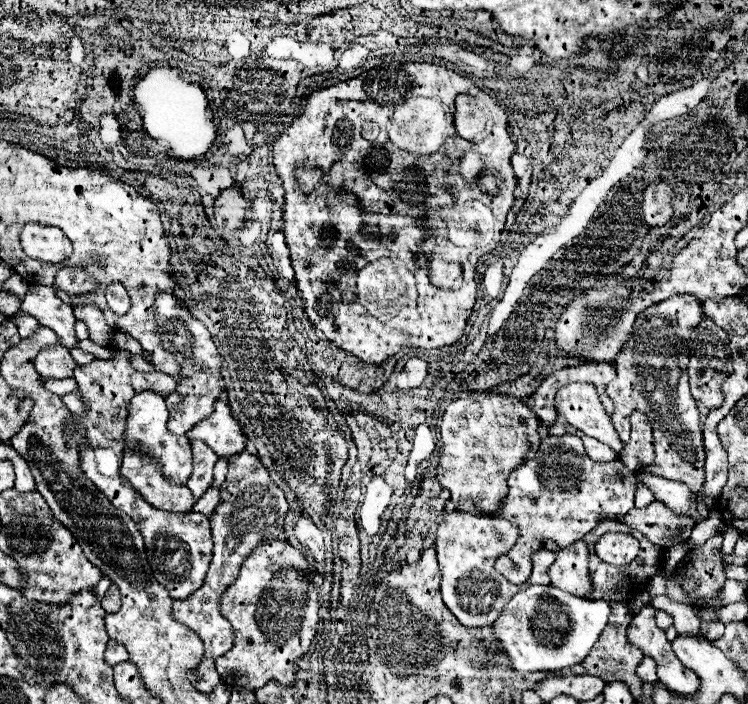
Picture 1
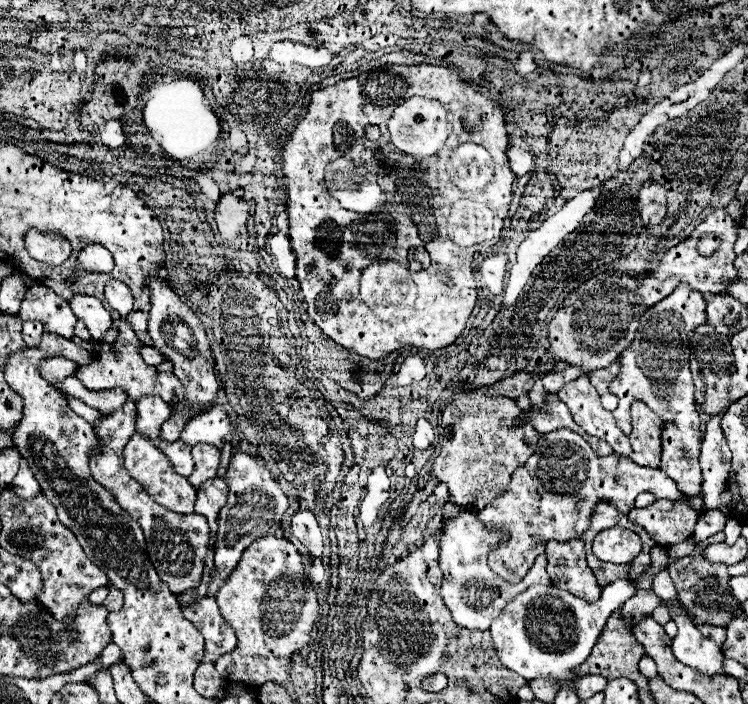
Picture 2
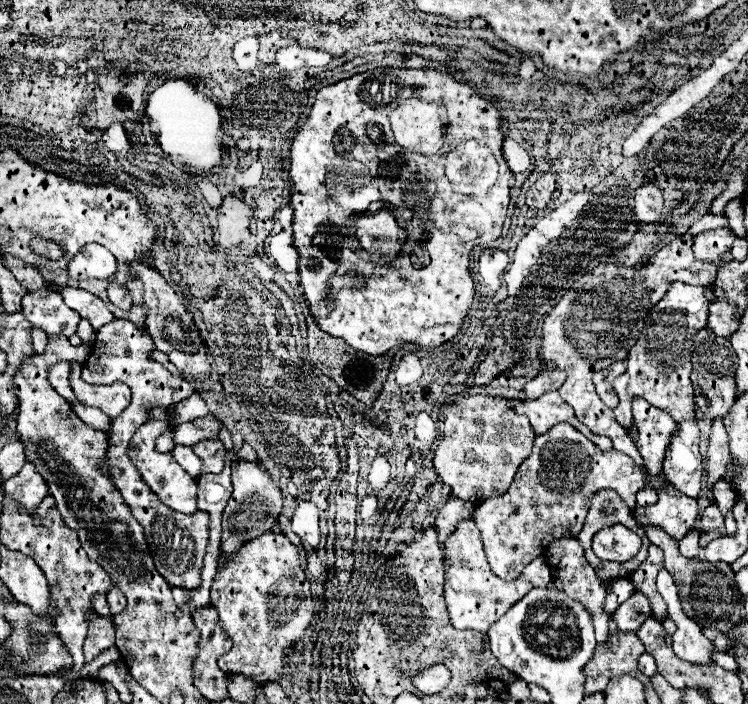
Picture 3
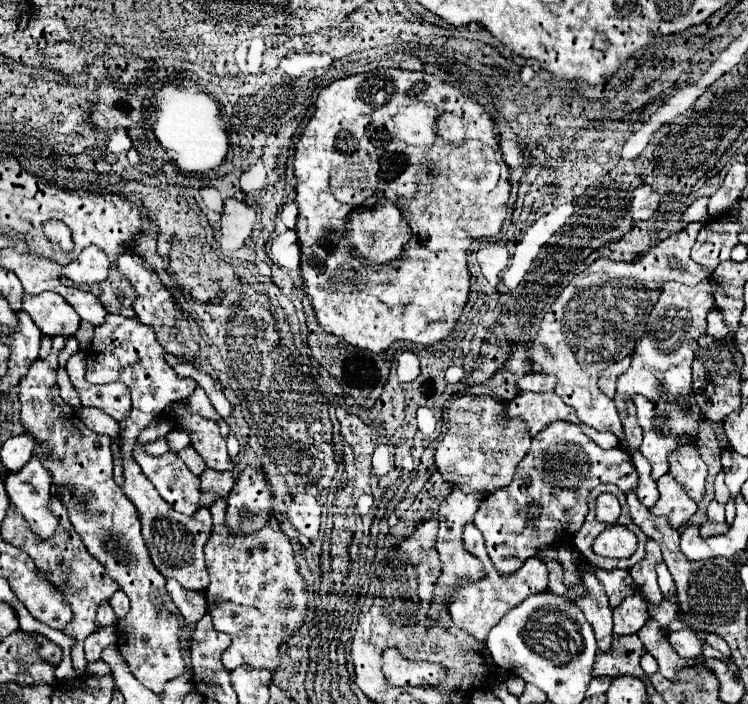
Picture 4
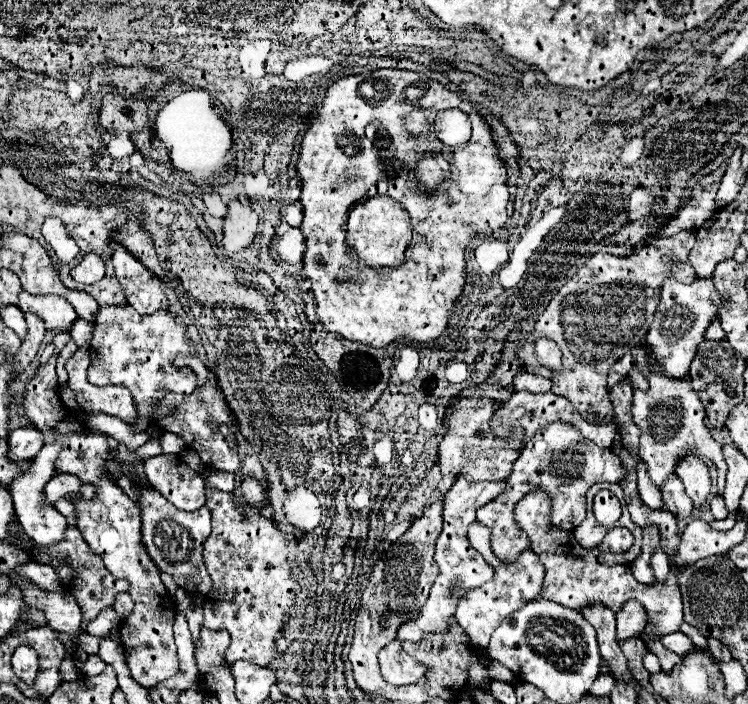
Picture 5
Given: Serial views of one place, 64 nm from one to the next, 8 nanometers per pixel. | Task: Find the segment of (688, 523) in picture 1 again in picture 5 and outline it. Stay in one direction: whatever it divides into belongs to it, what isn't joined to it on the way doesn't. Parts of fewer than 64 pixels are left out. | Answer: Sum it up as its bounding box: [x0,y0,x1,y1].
[660,476,694,520]

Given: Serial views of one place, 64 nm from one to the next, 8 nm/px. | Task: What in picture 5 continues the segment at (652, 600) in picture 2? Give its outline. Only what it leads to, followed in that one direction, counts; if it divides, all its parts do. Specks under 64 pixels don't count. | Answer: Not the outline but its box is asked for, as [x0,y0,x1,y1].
[616,602,646,640]

